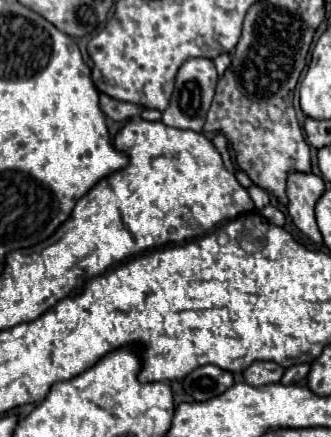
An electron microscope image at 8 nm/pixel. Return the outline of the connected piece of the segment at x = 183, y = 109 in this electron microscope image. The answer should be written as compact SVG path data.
M208 58L186 60L176 74L174 92L170 96L170 106L162 114L162 122L168 126L174 126L174 128L190 128L190 130L202 132L208 108L212 106L212 100L214 100L216 82L218 82L218 74L216 74L212 60L208 60Z

